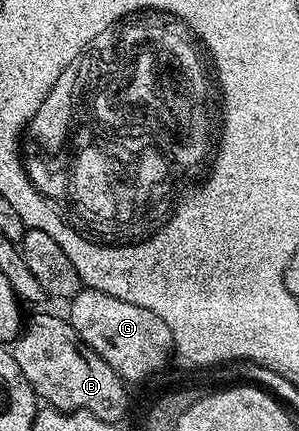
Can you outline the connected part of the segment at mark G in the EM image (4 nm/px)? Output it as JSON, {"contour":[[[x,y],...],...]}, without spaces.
{"contour":[[[83,287],[69,300],[68,308],[70,325],[78,337],[93,352],[100,354],[100,358],[104,358],[104,362],[116,370],[121,380],[142,380],[160,371],[174,352],[174,339],[172,330],[168,330],[168,322],[164,322],[164,318],[156,318],[152,310],[144,310],[144,306],[112,298],[112,294],[104,294],[104,290]]]}

